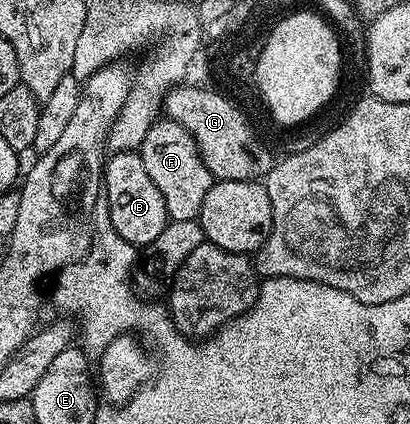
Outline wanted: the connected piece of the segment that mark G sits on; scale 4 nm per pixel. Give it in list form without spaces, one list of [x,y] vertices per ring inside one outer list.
[[[207,86],[186,87],[172,88],[166,93],[164,112],[169,119],[185,126],[188,134],[192,134],[204,166],[208,166],[214,179],[261,181],[265,178],[272,170],[270,158],[266,155],[266,150],[259,147],[259,144],[255,143],[254,137],[250,136],[246,124],[243,124],[242,116],[231,107],[231,104],[227,104],[226,100],[219,99],[219,95],[211,95]]]

